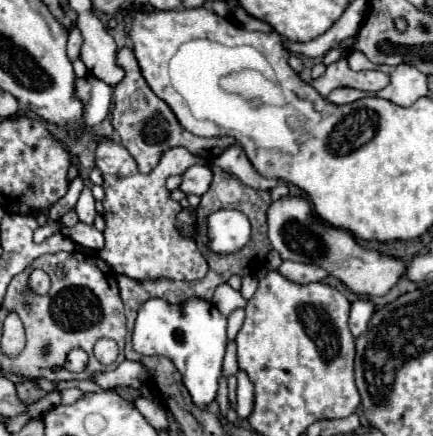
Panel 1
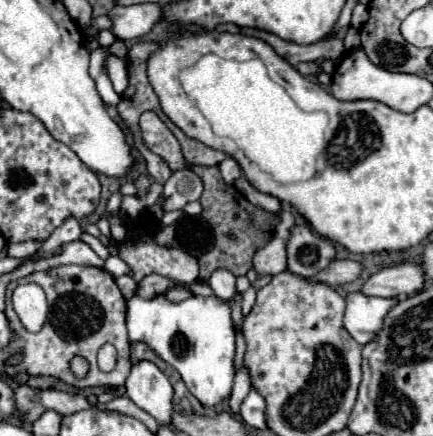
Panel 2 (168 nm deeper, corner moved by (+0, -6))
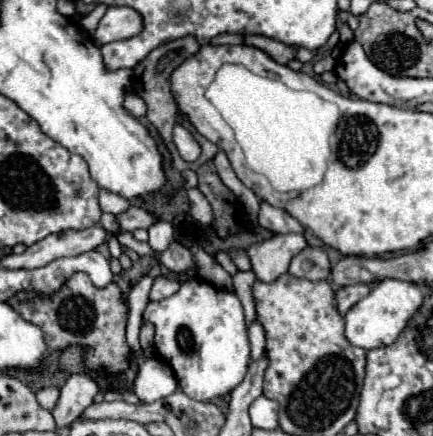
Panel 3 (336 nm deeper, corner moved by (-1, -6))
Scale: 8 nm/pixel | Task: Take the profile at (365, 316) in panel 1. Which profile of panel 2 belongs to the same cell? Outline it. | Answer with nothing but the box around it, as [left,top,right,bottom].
[343,292,395,346]

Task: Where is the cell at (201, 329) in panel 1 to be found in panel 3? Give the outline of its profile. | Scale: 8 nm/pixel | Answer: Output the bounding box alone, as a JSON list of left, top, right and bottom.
[144,278,250,402]

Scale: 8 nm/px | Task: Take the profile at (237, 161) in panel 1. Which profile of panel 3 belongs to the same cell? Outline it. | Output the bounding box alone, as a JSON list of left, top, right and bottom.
[258,202,304,234]

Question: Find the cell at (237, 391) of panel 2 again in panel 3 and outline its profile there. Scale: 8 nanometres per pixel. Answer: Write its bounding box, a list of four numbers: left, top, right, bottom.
[248,320,266,360]

